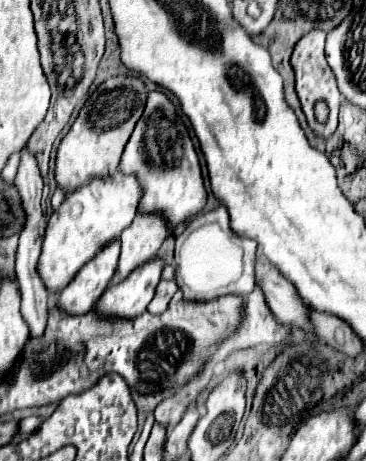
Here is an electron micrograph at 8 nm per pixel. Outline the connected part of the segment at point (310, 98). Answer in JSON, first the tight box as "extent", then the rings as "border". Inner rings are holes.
{"extent":[292,31,340,137],"border":[[[310,31],[308,35],[304,35],[296,47],[294,47],[294,53],[292,53],[292,67],[294,67],[294,73],[296,73],[296,93],[298,93],[298,99],[302,103],[302,111],[308,119],[308,125],[314,129],[316,135],[320,137],[330,137],[336,127],[338,127],[338,105],[340,105],[340,91],[336,87],[336,77],[332,73],[332,69],[326,65],[326,57],[324,57],[324,39],[326,39],[326,33],[324,31]],[[318,101],[324,101],[330,109],[328,113],[328,119],[326,123],[320,123],[314,115],[314,105]]]}

